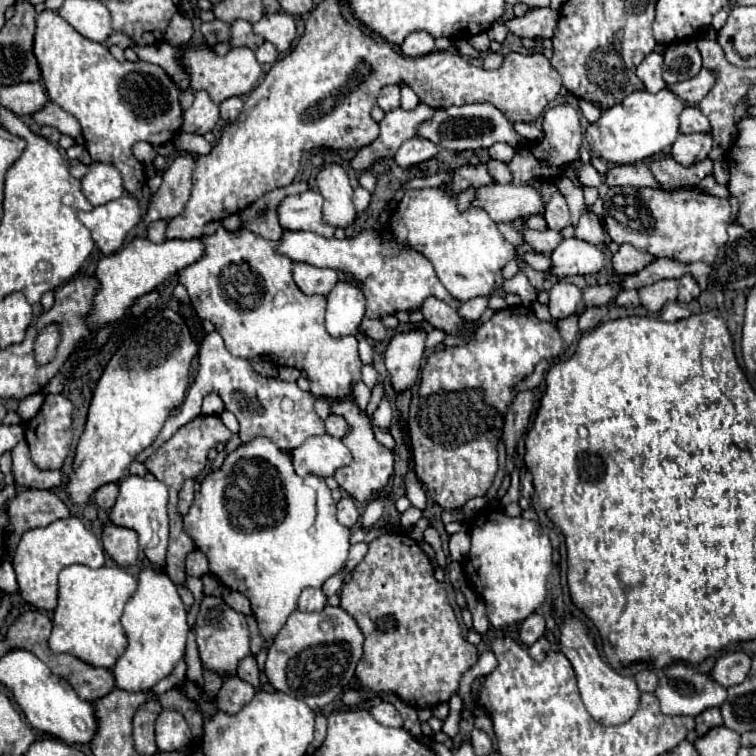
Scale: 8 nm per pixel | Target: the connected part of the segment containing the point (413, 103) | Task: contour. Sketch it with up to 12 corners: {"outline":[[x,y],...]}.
{"outline":[[400,85],[401,107],[414,109],[419,98],[410,87]]}

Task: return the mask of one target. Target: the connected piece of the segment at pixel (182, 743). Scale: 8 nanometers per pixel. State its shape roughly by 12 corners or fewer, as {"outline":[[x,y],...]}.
{"outline":[[162,711],[156,719],[160,751],[184,749],[192,733],[176,711]]}

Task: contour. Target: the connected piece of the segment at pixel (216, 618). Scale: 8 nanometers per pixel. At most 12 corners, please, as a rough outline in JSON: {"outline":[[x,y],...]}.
{"outline":[[204,595],[196,619],[202,665],[236,675],[250,651],[246,617]]}

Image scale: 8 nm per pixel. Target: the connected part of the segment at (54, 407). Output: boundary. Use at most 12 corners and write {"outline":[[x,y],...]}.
{"outline":[[46,395],[24,427],[38,469],[62,469],[72,445],[72,403]]}

